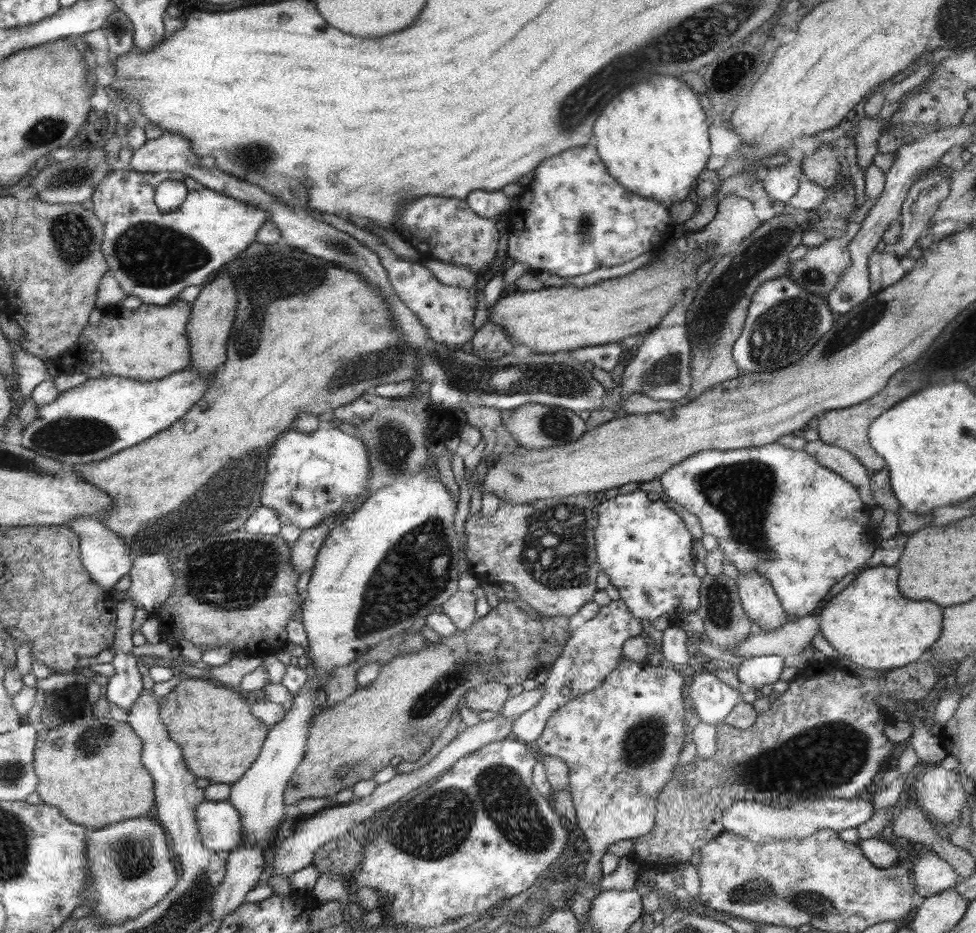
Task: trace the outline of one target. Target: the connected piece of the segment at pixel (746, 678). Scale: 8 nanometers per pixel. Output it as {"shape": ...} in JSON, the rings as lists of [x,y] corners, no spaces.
{"shape":[[[781,656],[749,657],[741,661],[736,675],[743,689],[754,689],[757,692],[759,687],[775,683],[783,666],[784,658]]]}

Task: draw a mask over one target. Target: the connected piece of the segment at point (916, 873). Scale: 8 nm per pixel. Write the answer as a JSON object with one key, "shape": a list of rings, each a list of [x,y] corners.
{"shape":[[[930,850],[913,861],[913,888],[922,899],[955,886],[956,874],[946,860]]]}

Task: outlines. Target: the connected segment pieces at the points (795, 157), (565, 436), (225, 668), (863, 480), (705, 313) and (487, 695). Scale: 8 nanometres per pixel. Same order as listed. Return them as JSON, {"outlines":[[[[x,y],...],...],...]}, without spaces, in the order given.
{"outlines":[[[[790,149],[784,164],[775,166],[763,174],[761,184],[769,200],[788,203],[804,178],[801,172],[803,158],[803,150]]],[[[525,402],[517,408],[502,410],[501,422],[503,422],[505,430],[513,436],[513,440],[519,444],[519,447],[535,450],[577,441],[581,435],[585,434],[586,423],[579,418],[579,414],[575,416],[572,410],[535,402]]],[[[246,655],[232,656],[221,666],[209,666],[210,677],[220,682],[223,687],[231,690],[239,690],[241,680],[245,674],[253,672],[262,659],[257,656],[247,657]]],[[[817,439],[807,441],[803,451],[815,456],[816,460],[823,464],[825,468],[832,469],[833,472],[839,473],[845,481],[857,487],[860,492],[860,499],[869,504],[870,508],[874,508],[875,500],[871,496],[871,488],[869,488],[869,480],[867,469],[863,464],[859,464],[857,458],[853,454],[849,454],[846,450],[838,446],[831,446]]],[[[783,214],[773,216],[741,242],[727,246],[720,257],[704,271],[707,277],[696,286],[683,323],[691,348],[691,385],[685,400],[694,399],[703,391],[738,377],[739,370],[732,359],[732,347],[742,332],[743,320],[747,316],[747,302],[763,281],[787,276],[791,263],[786,257],[791,249],[801,244],[800,235],[805,231],[804,224],[797,224]]],[[[499,682],[481,684],[480,687],[467,691],[464,697],[465,706],[478,715],[497,714],[510,698],[508,687]]]]}

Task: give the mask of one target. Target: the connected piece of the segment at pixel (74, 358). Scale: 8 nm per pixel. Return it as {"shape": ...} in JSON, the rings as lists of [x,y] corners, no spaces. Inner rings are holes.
{"shape":[[[175,299],[165,306],[141,303],[127,318],[105,314],[97,325],[88,324],[78,343],[63,352],[56,363],[66,374],[83,372],[89,379],[125,376],[131,380],[159,380],[170,373],[183,371],[192,362],[187,338],[192,304]]]}

